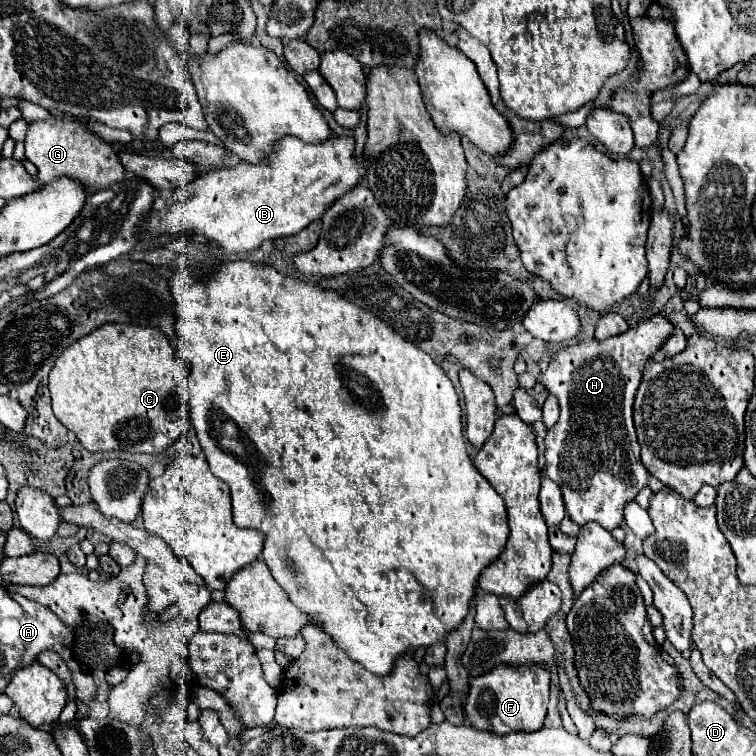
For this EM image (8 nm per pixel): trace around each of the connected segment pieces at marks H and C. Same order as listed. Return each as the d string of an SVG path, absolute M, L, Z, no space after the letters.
M651 316L647 320L641 320L641 324L637 324L635 328L629 328L623 336L605 342L583 340L557 350L555 354L551 354L547 370L539 376L539 382L545 384L551 394L557 396L561 408L561 416L555 428L551 428L545 438L545 474L555 484L559 484L567 514L579 526L587 522L597 522L605 530L613 530L615 526L619 526L619 522L623 522L623 506L631 502L637 496L637 492L647 484L649 472L641 464L639 456L635 456L637 436L633 428L633 400L641 384L645 364L669 340L673 330L675 324L665 316Z
M103 324L97 332L83 336L83 340L77 340L75 344L71 344L55 362L51 374L49 374L49 390L51 390L51 400L53 400L53 412L59 418L59 422L75 432L77 440L89 450L89 452L111 452L111 450L121 450L121 452L141 452L141 454L159 454L165 448L169 448L173 444L173 440L179 438L181 434L181 426L185 426L187 422L187 410L185 410L185 402L189 400L189 362L178 357L177 347L173 348L167 335L159 332L157 328L145 328L145 326L135 326L135 324Z

